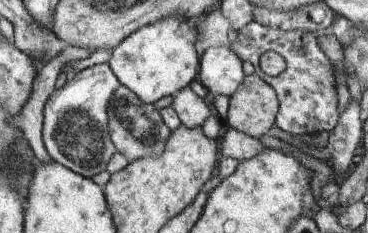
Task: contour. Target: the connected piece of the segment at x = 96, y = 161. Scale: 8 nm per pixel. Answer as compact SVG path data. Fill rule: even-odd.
M103 63L80 71L63 87L54 89L45 103L42 124L42 139L54 161L91 179L107 168L116 151L110 138L109 108L119 85L118 76L108 63Z

